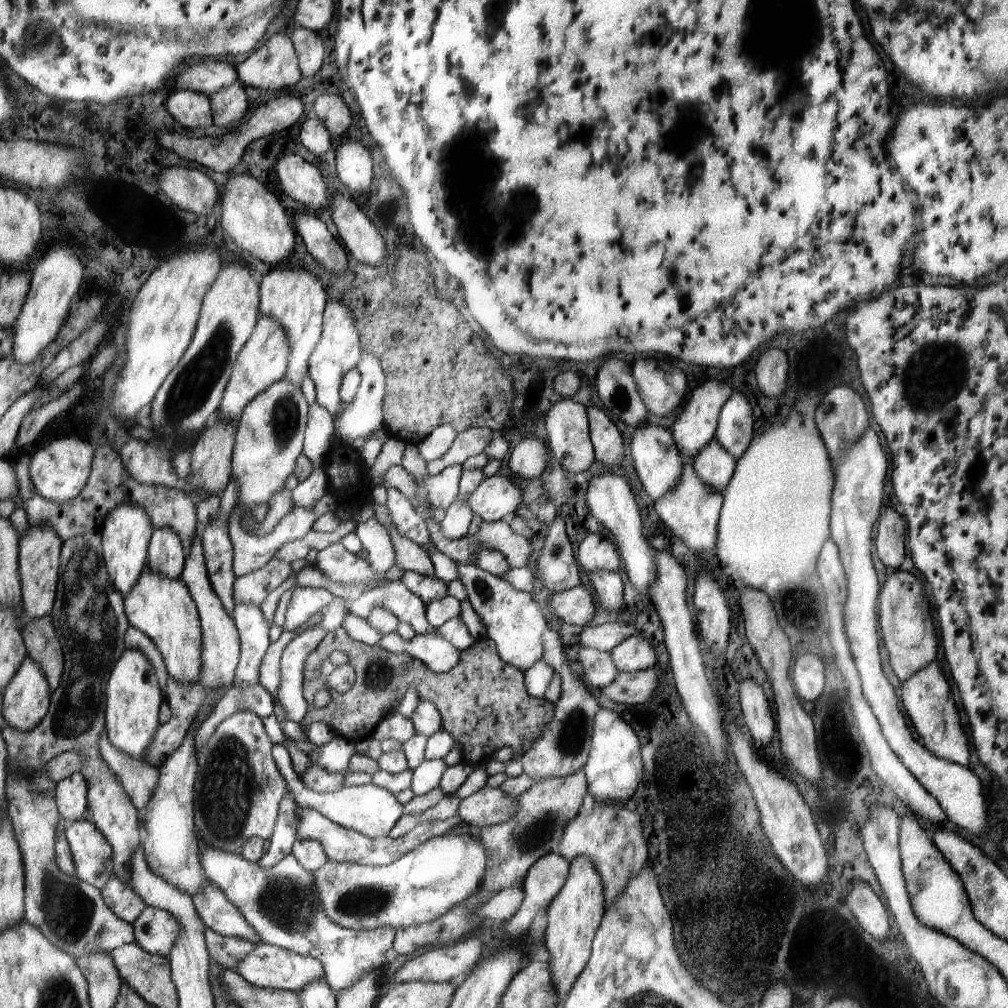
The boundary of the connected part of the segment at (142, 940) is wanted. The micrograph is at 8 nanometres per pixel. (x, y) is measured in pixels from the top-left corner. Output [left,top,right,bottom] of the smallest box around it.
[133,905,183,958]

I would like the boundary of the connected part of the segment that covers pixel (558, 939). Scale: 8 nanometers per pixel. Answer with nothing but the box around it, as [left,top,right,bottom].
[545,856,606,1002]

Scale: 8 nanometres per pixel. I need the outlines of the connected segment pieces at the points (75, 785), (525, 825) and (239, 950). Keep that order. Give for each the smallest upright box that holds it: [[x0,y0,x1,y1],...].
[[57,772,90,826],[453,768,586,898],[206,926,255,974]]

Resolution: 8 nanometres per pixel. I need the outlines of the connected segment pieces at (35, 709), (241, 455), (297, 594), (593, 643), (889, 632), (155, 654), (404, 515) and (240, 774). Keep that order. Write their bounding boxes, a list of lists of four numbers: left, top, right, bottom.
[[3,656,53,732],[233,376,310,505],[284,587,336,631],[579,622,640,652],[879,568,938,682],[126,625,170,694],[384,488,435,554],[195,711,288,855]]

